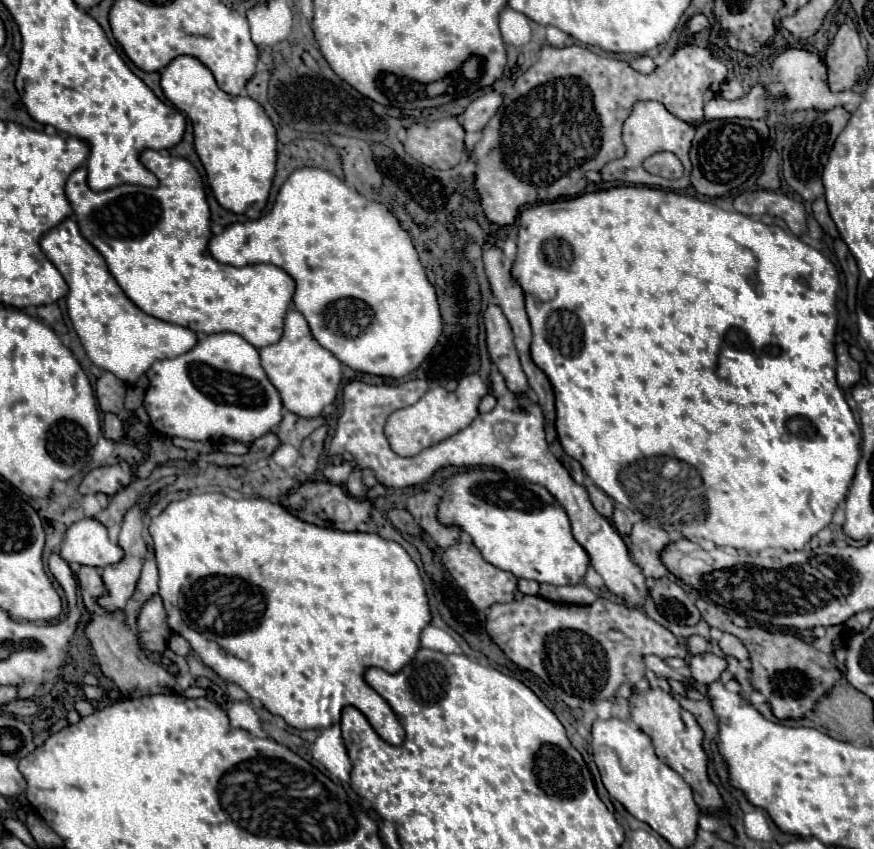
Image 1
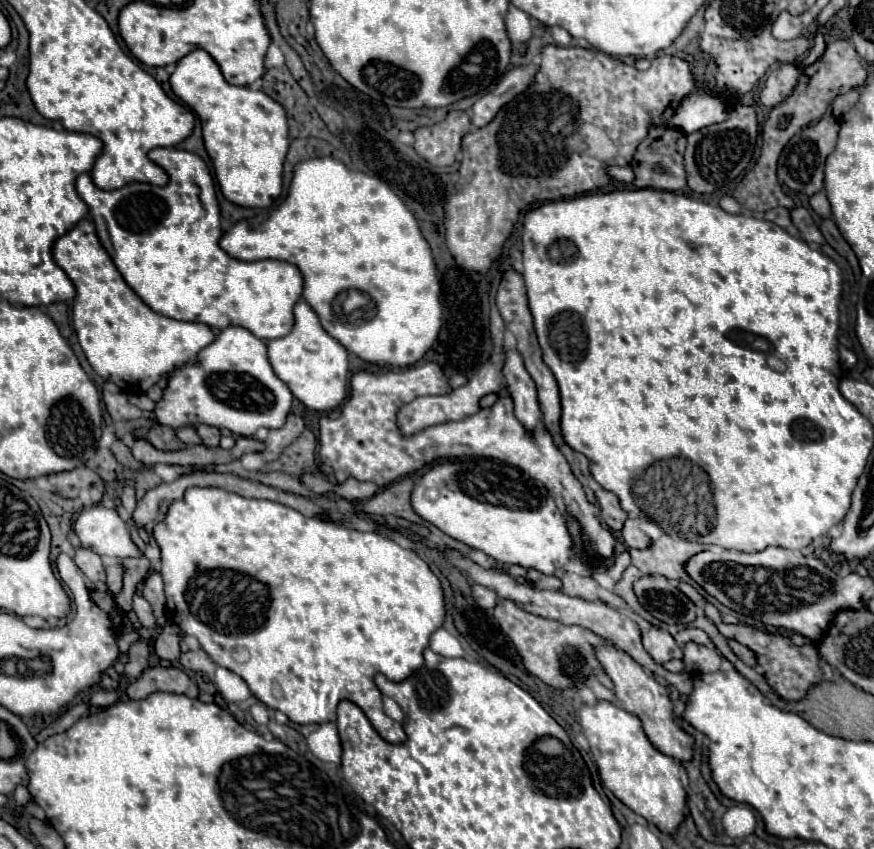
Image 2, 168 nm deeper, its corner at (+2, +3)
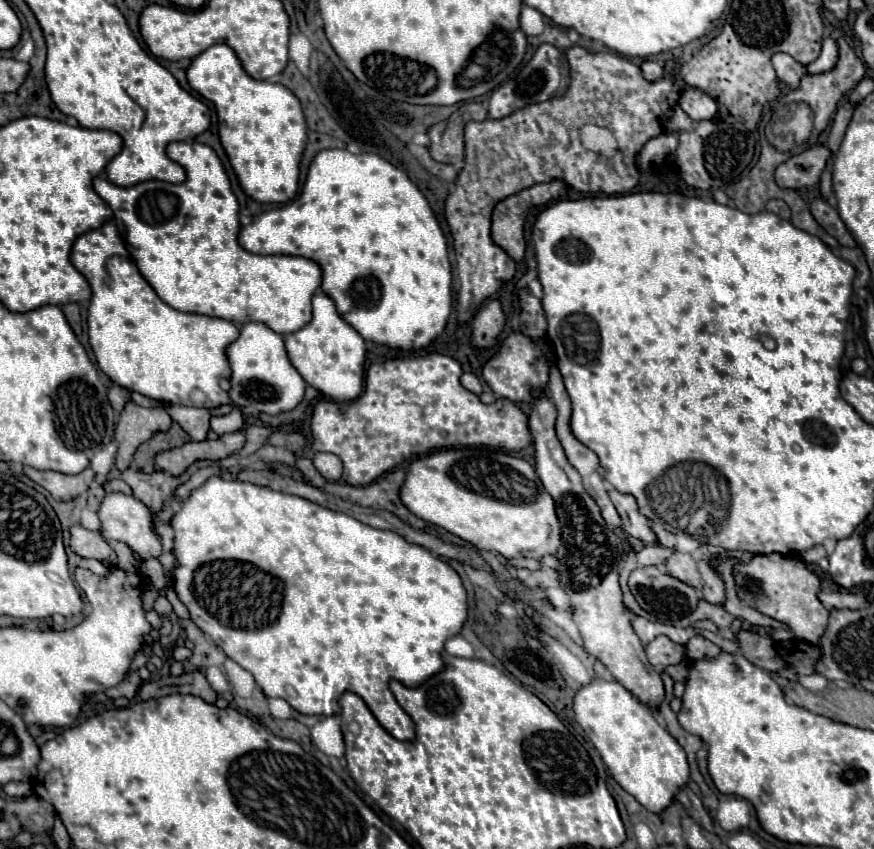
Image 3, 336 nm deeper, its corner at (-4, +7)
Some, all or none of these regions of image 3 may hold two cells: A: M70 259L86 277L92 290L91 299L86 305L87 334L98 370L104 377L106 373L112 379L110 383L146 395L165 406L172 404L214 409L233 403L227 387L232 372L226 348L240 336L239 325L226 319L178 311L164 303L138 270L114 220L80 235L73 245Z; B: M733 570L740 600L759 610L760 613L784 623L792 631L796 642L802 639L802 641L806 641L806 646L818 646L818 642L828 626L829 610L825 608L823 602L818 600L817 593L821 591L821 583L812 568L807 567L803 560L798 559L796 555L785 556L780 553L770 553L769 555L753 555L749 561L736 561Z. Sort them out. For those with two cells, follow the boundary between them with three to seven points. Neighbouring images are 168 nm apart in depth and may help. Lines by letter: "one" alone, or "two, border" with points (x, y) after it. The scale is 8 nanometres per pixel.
A: one
B: one

